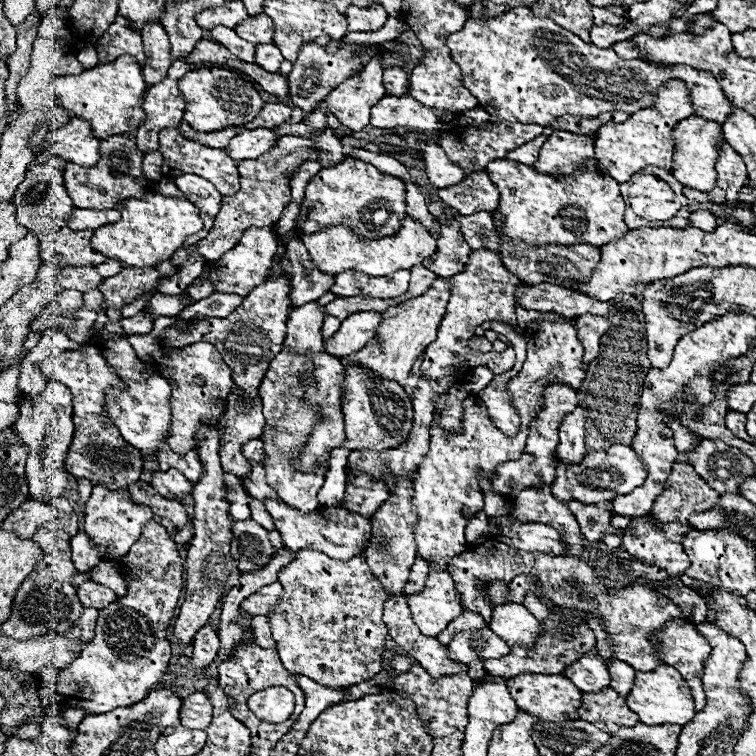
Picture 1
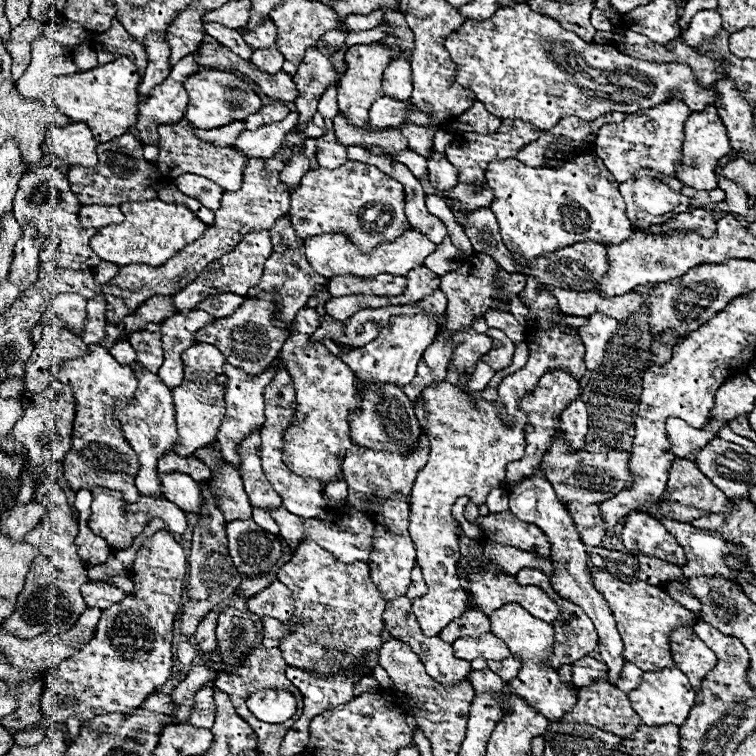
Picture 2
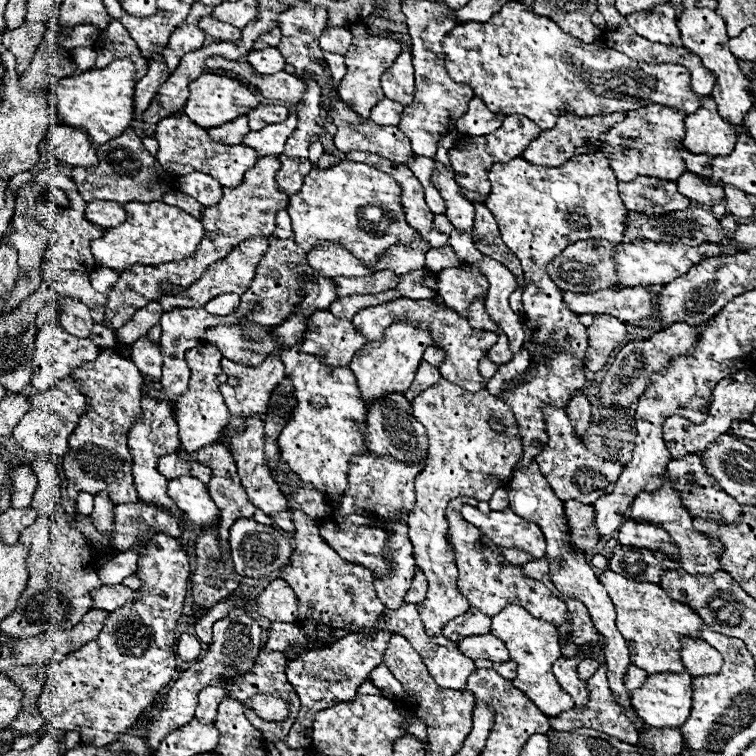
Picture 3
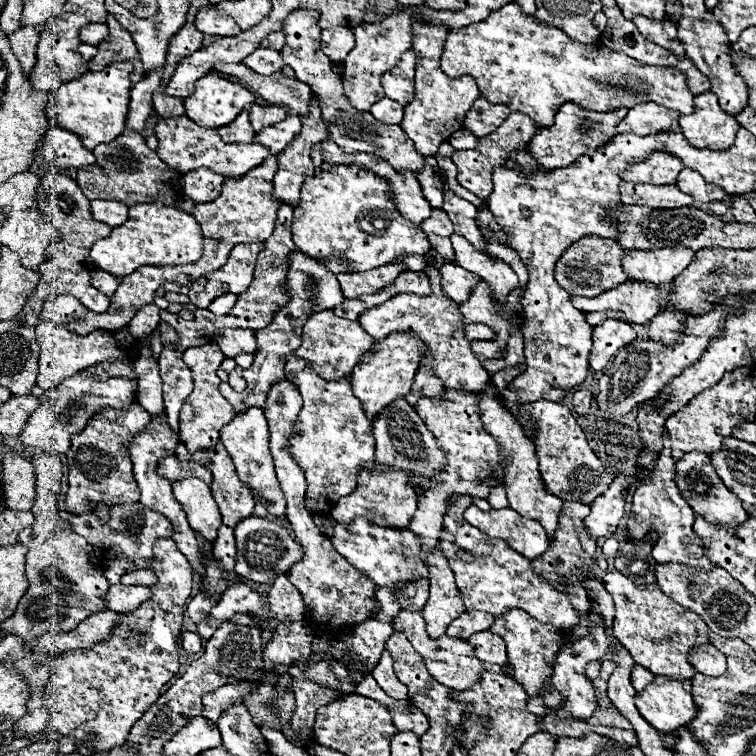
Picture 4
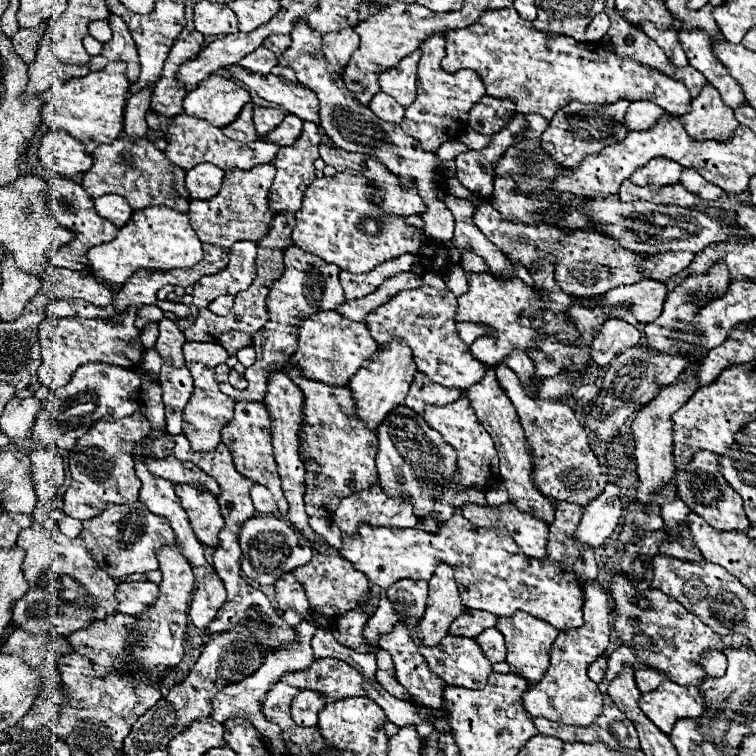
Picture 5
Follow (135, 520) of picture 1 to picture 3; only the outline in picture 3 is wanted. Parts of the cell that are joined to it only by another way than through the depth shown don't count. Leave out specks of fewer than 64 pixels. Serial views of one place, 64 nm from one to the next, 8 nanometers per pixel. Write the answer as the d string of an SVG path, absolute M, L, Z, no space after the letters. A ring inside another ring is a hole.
M100 492L100 494L94 498L92 520L94 520L94 526L96 526L100 532L110 532L110 530L112 530L112 524L114 524L112 508L114 508L114 504L112 504L110 498L106 496L106 492Z

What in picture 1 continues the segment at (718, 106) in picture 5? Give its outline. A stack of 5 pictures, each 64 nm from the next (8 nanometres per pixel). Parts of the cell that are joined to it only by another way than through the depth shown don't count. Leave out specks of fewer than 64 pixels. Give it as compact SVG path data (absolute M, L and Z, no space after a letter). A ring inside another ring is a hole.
M690 116L686 120L682 120L676 130L674 130L674 138L676 138L676 150L674 150L674 166L672 166L672 174L690 188L696 188L700 192L710 192L716 188L716 170L714 164L718 160L718 150L720 144L724 144L724 136L722 136L722 126L706 120L702 116Z

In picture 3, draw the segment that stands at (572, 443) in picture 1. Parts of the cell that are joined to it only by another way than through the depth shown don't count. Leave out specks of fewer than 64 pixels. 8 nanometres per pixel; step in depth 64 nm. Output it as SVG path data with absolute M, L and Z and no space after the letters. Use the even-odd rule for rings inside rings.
M584 394L572 396L572 400L566 406L566 412L568 412L570 420L574 422L576 432L582 436L584 430L588 428L588 422L590 422L590 402L588 402L588 398Z

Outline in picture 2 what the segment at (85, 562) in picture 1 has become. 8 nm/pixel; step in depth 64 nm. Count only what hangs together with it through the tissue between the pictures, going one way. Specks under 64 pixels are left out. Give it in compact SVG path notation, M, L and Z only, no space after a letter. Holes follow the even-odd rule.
M80 526L80 534L76 536L76 542L78 542L80 558L82 558L86 564L90 564L90 566L102 564L102 562L106 562L106 558L110 556L108 544L106 544L102 538L98 538L96 534L92 534L88 526Z

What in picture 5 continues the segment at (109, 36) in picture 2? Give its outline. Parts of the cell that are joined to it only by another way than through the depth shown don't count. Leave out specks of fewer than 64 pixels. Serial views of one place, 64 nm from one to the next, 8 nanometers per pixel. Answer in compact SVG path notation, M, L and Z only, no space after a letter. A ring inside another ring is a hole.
M110 14L110 28L112 28L112 40L104 42L104 48L98 56L90 58L90 70L102 70L110 62L124 62L128 66L126 76L134 84L140 76L140 62L138 62L138 50L130 36L130 30L126 22L120 16Z

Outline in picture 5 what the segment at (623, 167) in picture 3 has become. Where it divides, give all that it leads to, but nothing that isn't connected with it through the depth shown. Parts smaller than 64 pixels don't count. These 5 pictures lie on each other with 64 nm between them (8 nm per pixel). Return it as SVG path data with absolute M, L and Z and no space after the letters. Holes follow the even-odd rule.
M638 100L632 102L628 108L628 114L624 118L624 126L628 126L630 130L646 130L650 128L650 124L654 124L660 116L664 114L662 108L658 108L654 102L646 102L646 100ZM654 158L650 164L638 168L630 180L638 186L666 186L676 184L680 180L682 166L674 164L668 158Z

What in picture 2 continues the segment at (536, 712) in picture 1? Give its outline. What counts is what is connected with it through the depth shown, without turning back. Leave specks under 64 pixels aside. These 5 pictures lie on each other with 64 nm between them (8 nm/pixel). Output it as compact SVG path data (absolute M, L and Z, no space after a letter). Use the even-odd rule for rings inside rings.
M506 604L498 608L498 612L490 614L490 620L492 620L492 634L498 636L510 648L510 652L520 656L522 660L522 668L518 670L518 676L510 680L510 690L522 696L530 706L534 706L550 722L558 722L566 712L572 712L574 704L578 702L574 690L566 688L564 682L556 676L556 670L546 664L554 654L552 624L534 618L520 604Z

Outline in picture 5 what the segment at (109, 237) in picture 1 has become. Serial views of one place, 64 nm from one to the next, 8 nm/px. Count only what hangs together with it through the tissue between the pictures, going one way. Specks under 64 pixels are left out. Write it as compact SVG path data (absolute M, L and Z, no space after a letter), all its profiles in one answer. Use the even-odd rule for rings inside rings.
M152 206L134 210L128 224L118 230L112 242L90 248L86 256L92 274L102 278L112 288L112 292L118 294L118 288L122 288L122 284L126 284L126 280L130 280L136 270L160 272L198 264L202 260L202 242L198 240L186 214L180 214L168 206Z

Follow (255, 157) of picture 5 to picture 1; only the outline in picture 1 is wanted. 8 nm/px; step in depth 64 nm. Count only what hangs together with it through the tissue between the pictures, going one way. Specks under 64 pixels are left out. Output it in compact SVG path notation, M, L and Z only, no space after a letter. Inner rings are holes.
M162 128L160 132L160 154L164 158L162 162L162 174L166 178L176 178L180 174L196 174L202 176L204 180L212 182L222 196L232 196L240 190L238 182L238 162L230 160L230 154L224 152L222 148L206 148L194 140L186 140L178 128Z

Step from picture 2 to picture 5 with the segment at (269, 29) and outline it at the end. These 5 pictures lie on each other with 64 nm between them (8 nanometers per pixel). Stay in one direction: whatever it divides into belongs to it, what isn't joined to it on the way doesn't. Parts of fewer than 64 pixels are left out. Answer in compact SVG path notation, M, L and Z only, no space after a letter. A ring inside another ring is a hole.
M270 36L264 40L262 46L272 50L276 56L282 56L282 52L290 46L290 36Z

